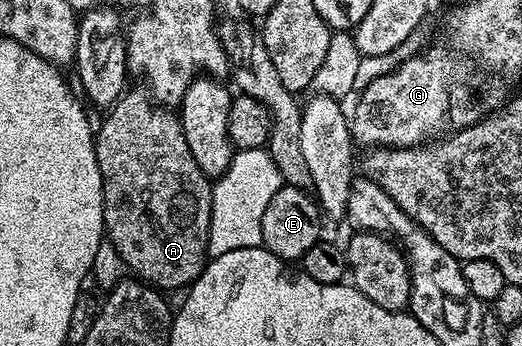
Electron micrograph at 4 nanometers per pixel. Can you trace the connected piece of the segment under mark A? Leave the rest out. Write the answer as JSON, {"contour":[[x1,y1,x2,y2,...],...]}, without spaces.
{"contour":[[129,88,124,92,103,114,104,122,94,133,96,158,104,180,106,241,116,248,117,255,136,272,133,274,139,280,161,291,183,290,202,276,210,261,208,232,213,182,194,161,179,116,153,103,149,94,140,89]]}

